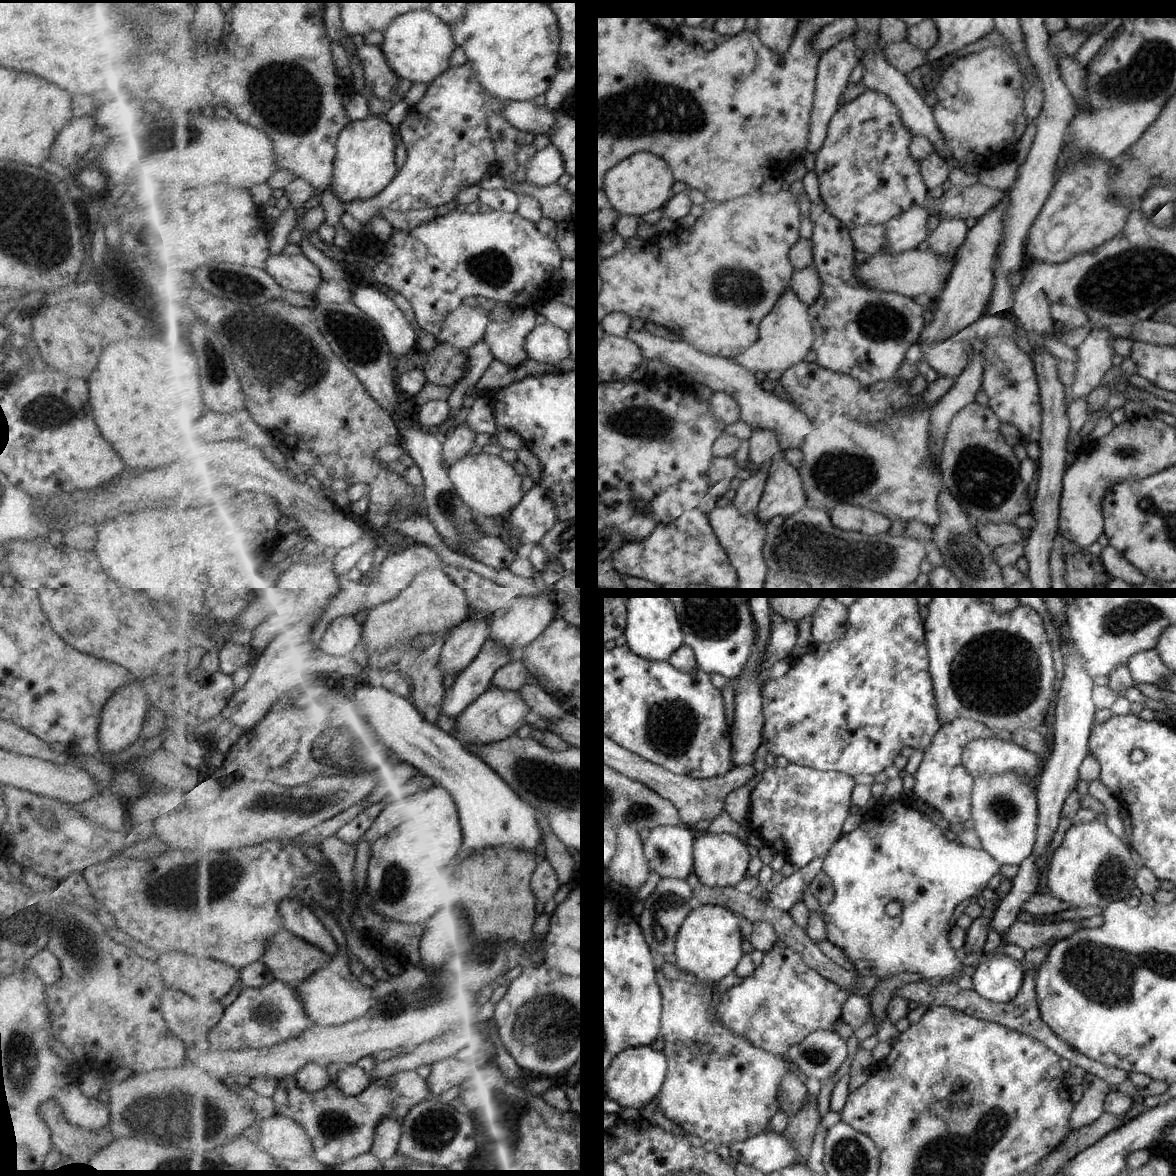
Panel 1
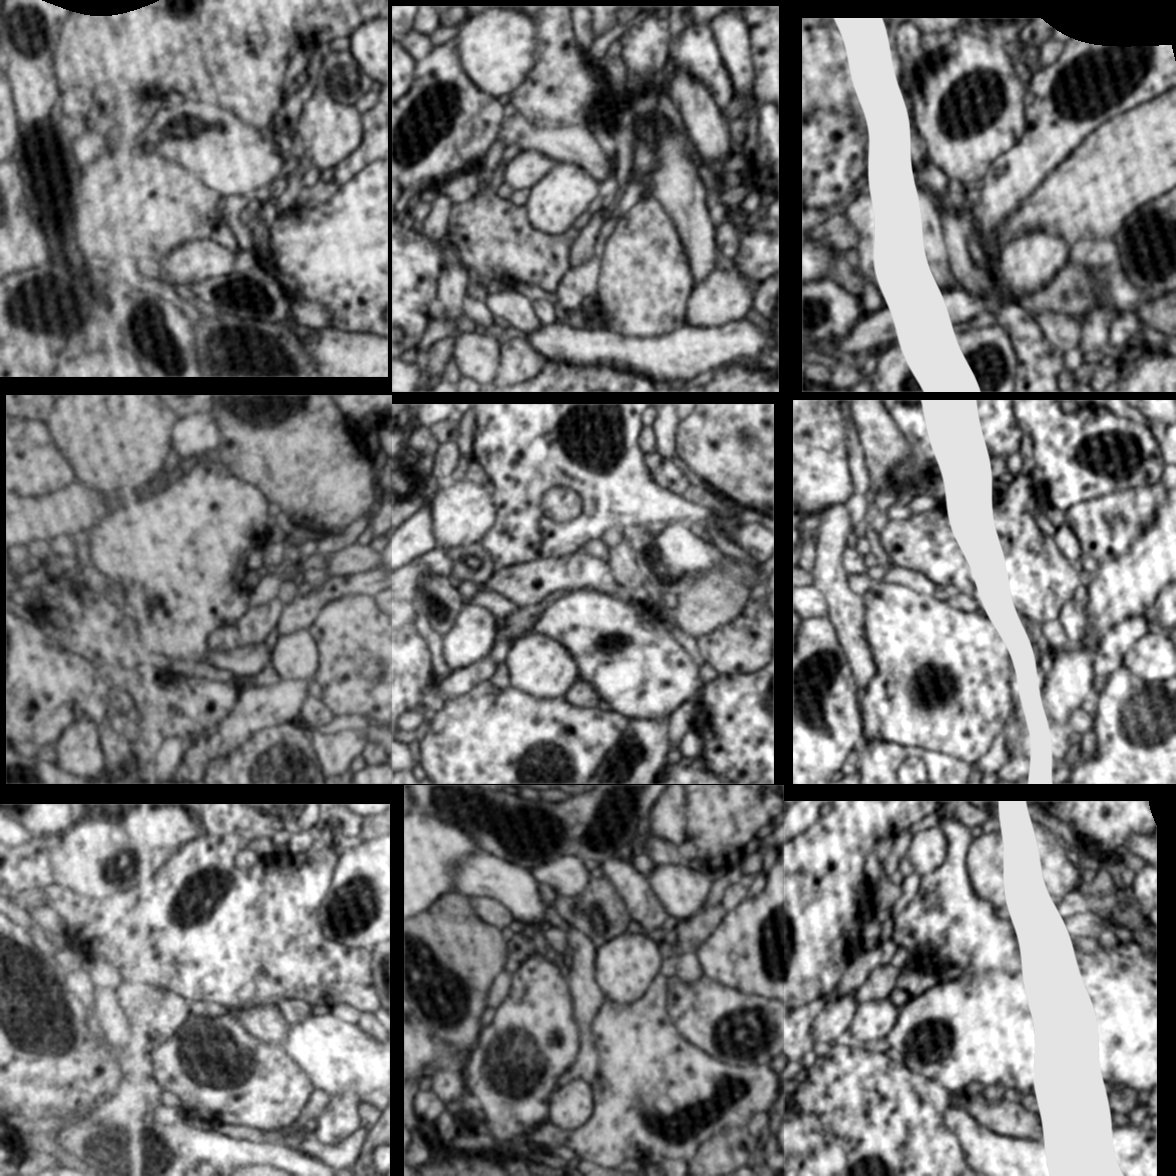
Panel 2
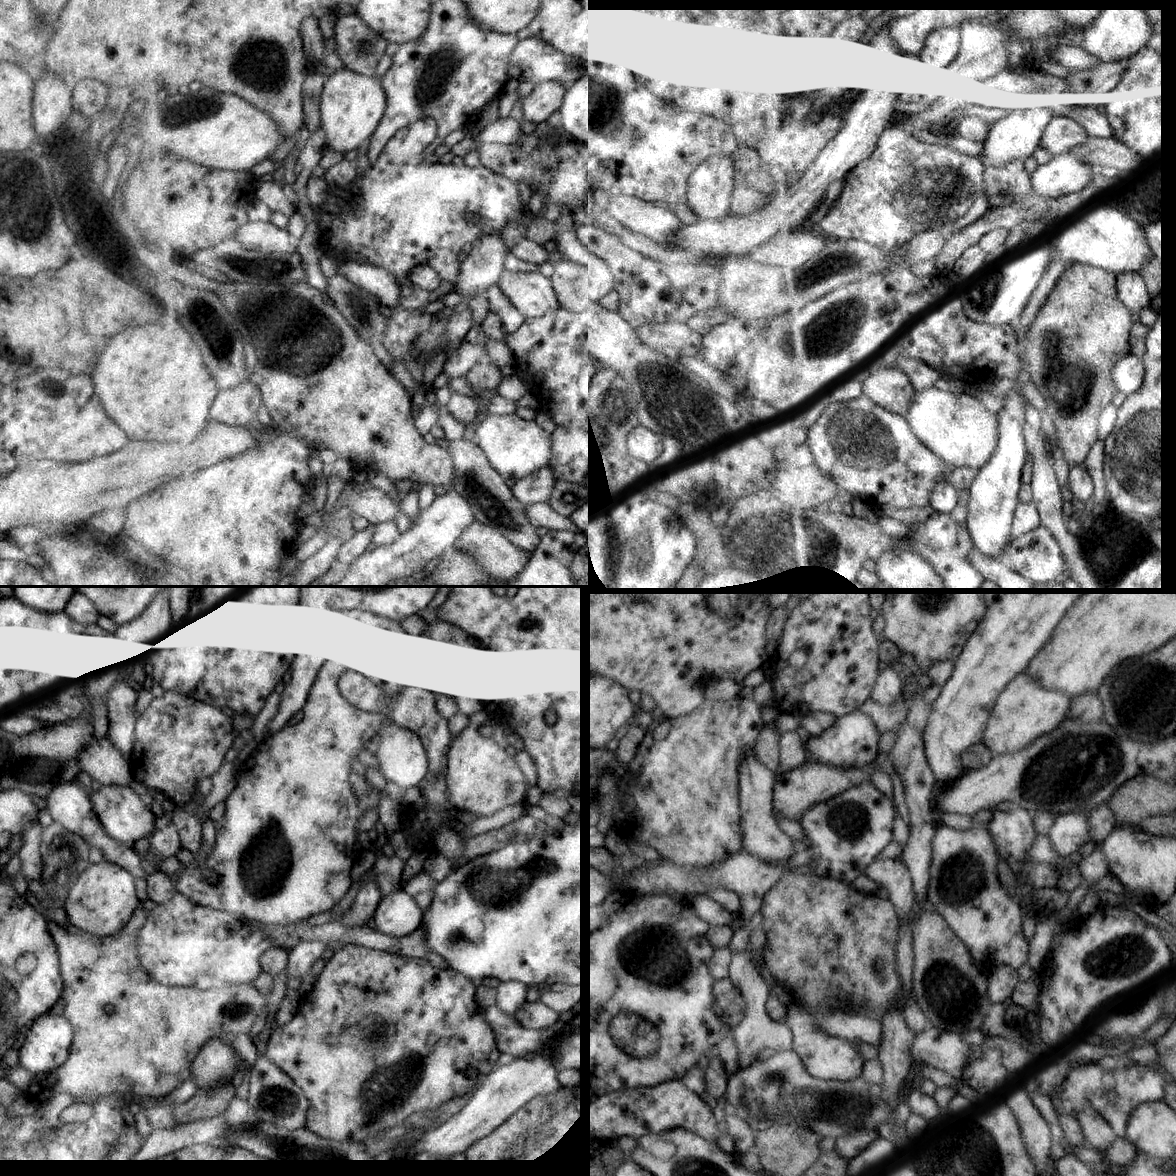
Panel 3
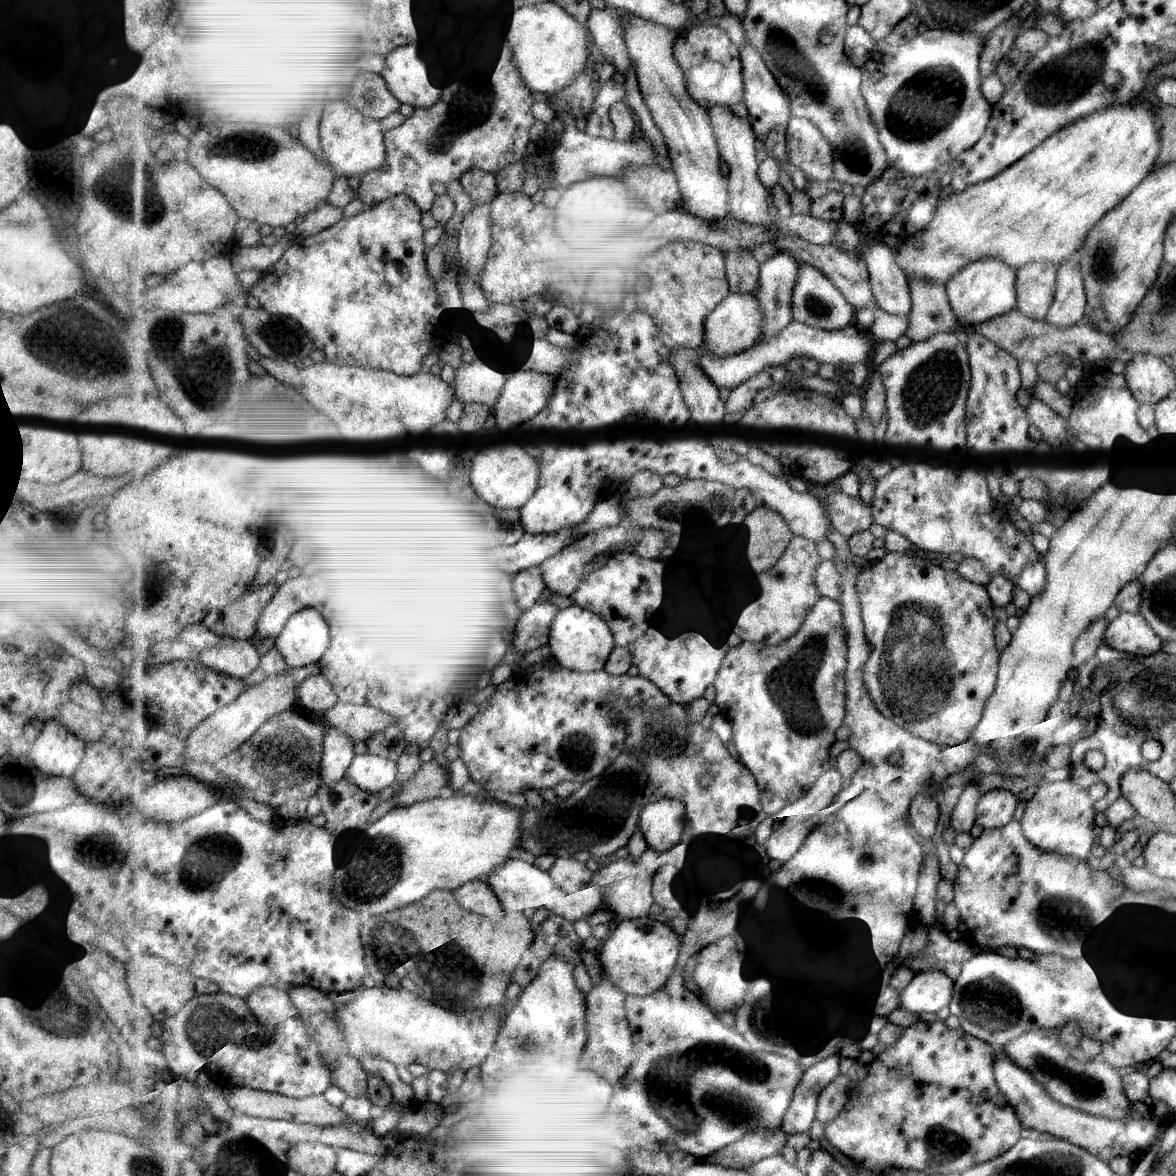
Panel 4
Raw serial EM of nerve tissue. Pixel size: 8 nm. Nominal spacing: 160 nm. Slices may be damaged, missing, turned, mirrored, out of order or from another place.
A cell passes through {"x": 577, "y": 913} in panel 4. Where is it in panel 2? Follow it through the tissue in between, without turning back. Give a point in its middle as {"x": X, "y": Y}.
{"x": 486, "y": 876}

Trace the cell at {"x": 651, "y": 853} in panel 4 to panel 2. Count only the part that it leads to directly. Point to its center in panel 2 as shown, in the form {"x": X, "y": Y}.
{"x": 600, "y": 913}

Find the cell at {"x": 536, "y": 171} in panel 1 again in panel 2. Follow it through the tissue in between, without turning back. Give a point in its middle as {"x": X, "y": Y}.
{"x": 529, "y": 168}

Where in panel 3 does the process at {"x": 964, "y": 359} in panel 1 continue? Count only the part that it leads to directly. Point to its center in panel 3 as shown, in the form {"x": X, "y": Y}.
{"x": 894, "y": 875}

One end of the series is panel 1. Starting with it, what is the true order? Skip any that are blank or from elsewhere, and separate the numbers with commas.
1, 3, 2, 4

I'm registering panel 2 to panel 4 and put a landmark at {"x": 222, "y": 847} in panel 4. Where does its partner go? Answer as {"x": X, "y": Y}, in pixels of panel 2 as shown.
{"x": 223, "y": 870}

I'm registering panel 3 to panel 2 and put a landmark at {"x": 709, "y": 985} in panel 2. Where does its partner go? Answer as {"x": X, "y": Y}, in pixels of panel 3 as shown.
{"x": 186, "y": 915}

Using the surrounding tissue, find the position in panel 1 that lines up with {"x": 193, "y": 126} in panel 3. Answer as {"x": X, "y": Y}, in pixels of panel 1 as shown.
{"x": 218, "y": 144}

